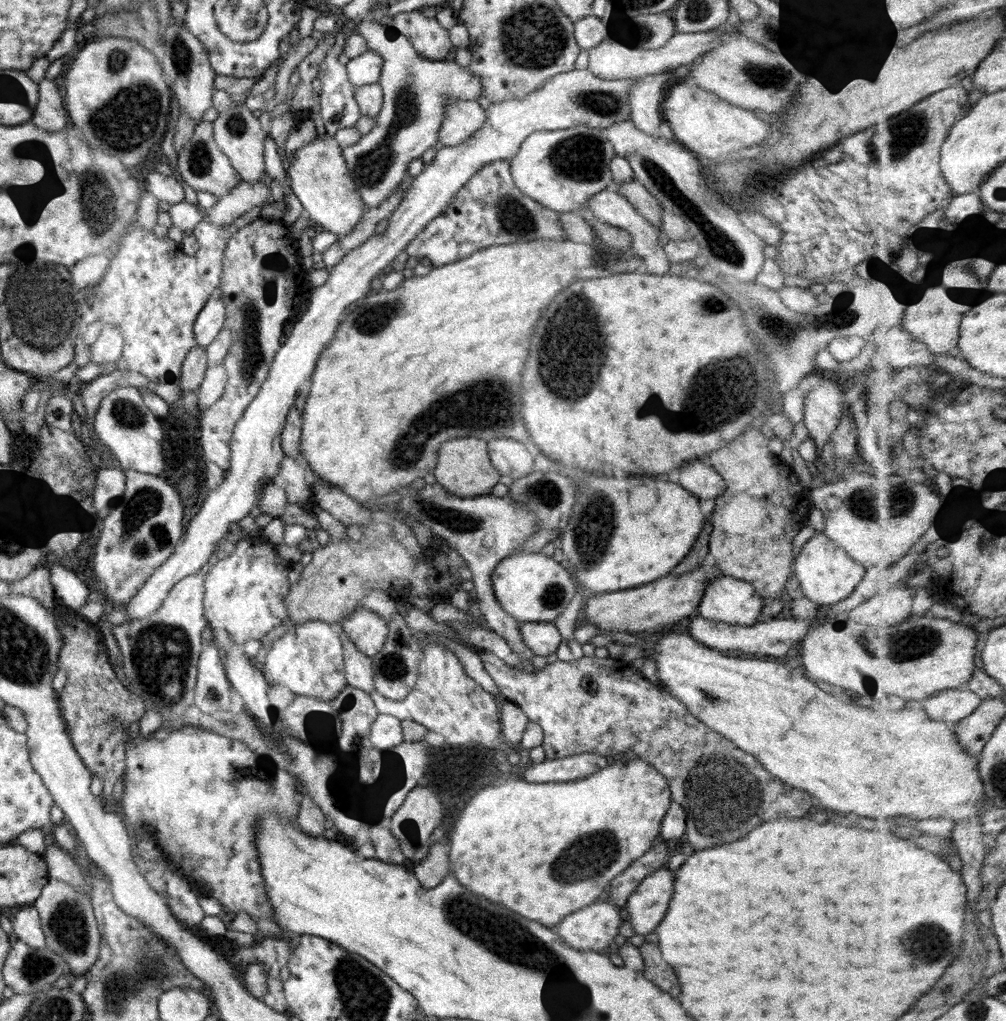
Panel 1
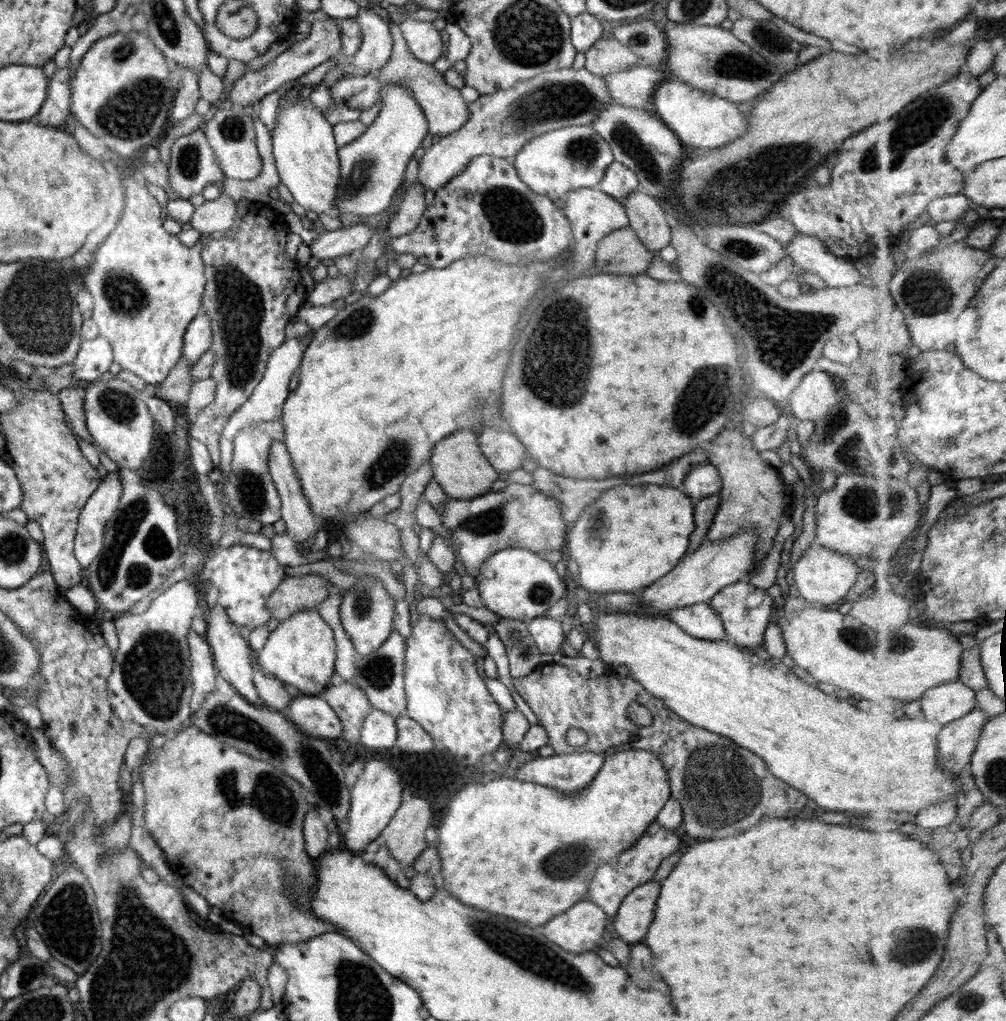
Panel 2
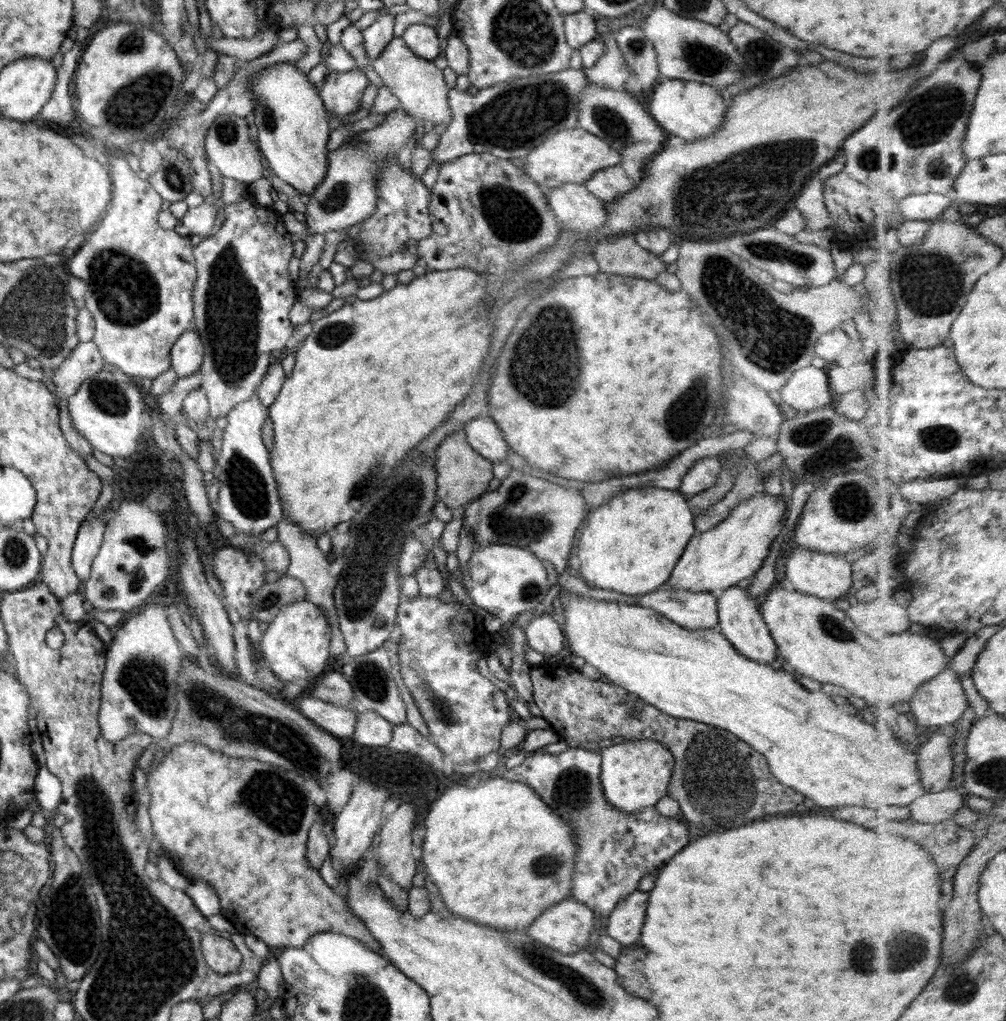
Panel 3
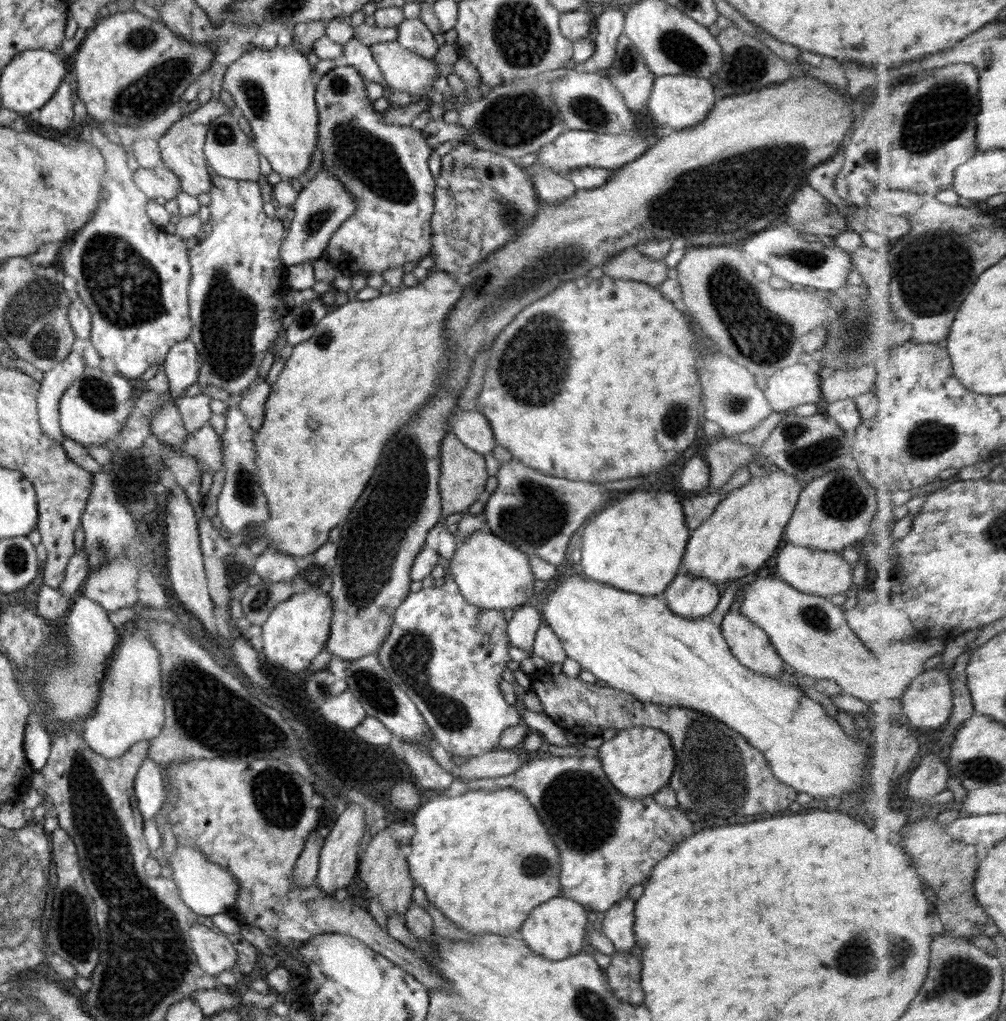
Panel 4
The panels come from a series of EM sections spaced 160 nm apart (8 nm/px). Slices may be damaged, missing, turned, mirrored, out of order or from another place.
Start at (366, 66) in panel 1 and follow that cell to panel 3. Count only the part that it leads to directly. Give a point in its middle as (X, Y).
(376, 37)

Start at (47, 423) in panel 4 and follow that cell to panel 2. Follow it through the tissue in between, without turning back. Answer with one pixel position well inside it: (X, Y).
(94, 361)

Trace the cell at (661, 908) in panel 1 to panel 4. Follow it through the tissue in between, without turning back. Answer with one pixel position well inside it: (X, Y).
(618, 925)

